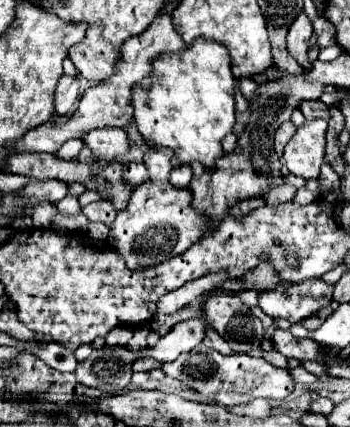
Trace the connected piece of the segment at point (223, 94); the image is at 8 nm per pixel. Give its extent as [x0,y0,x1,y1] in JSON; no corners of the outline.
[132,37,236,169]

